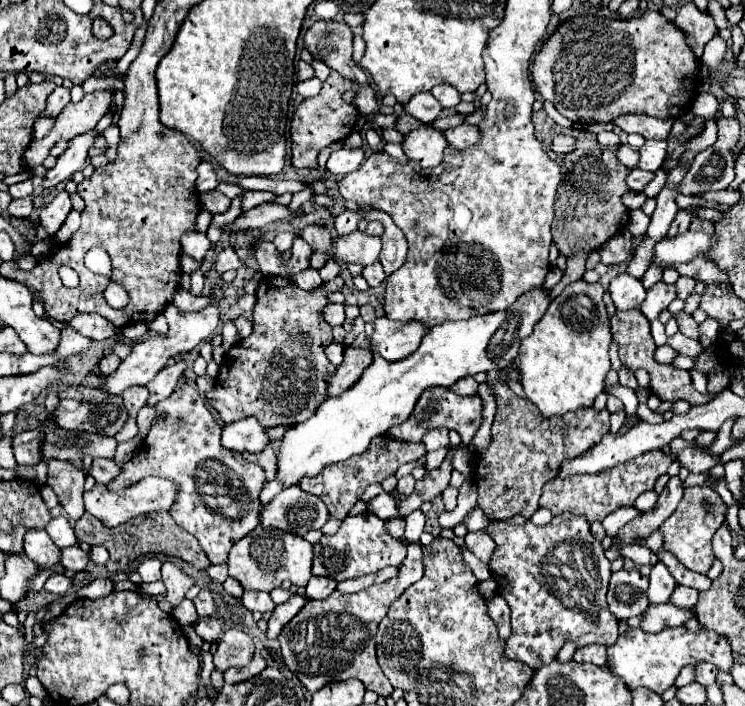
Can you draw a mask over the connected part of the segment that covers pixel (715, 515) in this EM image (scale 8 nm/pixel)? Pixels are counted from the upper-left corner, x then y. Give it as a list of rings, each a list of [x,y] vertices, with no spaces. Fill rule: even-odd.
[[[709,486],[685,488],[685,494],[683,494],[677,510],[659,528],[659,532],[663,534],[663,540],[665,540],[665,544],[663,544],[665,550],[673,552],[685,568],[699,572],[699,574],[707,574],[707,570],[713,566],[713,560],[715,560],[715,554],[711,550],[711,540],[713,540],[717,528],[725,522],[725,510],[727,510],[727,504]]]

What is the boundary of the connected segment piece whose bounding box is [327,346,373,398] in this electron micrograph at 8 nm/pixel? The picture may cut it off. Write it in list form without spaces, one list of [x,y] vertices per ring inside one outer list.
[[[345,348],[343,350],[343,364],[337,366],[333,378],[329,378],[327,398],[341,396],[347,388],[351,388],[363,374],[363,370],[371,364],[373,354],[367,348]]]

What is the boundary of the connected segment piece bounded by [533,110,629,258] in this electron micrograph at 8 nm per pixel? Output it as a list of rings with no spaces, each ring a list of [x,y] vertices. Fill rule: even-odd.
[[[545,110],[533,112],[533,124],[535,124],[535,136],[543,146],[551,146],[551,140],[555,134],[571,134],[577,138],[577,150],[565,156],[553,154],[551,158],[561,164],[563,180],[557,190],[557,202],[555,202],[555,220],[553,220],[553,240],[561,254],[567,258],[575,250],[599,250],[611,236],[621,232],[629,222],[629,210],[621,202],[621,196],[629,190],[625,184],[625,178],[629,174],[629,168],[619,164],[617,160],[617,148],[605,148],[597,142],[597,136],[587,130],[575,130],[575,128],[561,128],[557,126]]]

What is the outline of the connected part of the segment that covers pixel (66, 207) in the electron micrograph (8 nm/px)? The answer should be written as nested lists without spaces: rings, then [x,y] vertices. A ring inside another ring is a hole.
[[[61,190],[47,206],[41,208],[39,212],[39,222],[45,228],[45,232],[53,238],[55,232],[61,228],[61,224],[65,222],[67,214],[71,212],[71,200],[69,200],[69,192]]]

